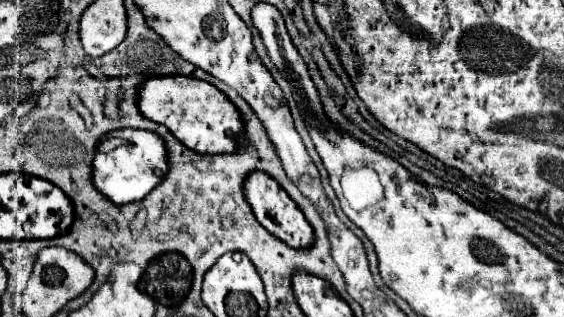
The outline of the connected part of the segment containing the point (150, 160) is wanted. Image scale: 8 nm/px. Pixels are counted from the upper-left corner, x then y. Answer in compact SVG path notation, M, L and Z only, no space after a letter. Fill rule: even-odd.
M110 130L108 134L100 136L98 146L106 140L120 138L122 144L110 152L98 148L92 160L92 184L100 194L104 194L114 204L128 204L142 200L152 188L156 188L166 174L166 146L158 134L148 130ZM156 168L156 172L152 172Z

